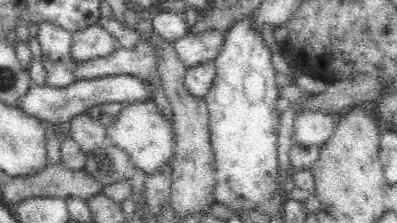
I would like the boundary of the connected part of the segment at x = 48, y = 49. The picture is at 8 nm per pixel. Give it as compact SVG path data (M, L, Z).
M40 22L37 38L44 56L43 66L48 74L48 85L54 88L69 88L75 82L72 73L72 33L61 26Z

